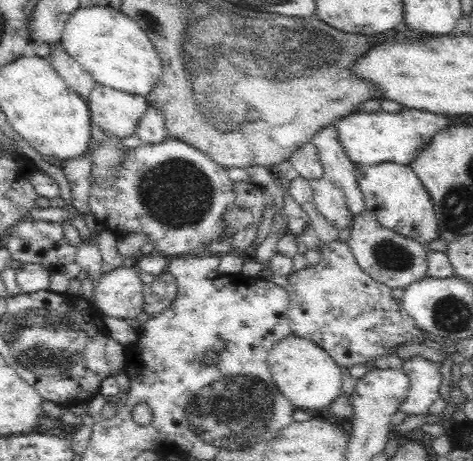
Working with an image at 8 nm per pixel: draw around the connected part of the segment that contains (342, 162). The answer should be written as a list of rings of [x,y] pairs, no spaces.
[[[336,123],[321,129],[311,142],[316,146],[324,177],[342,190],[350,218],[361,216],[367,211],[365,197],[356,179],[355,165],[338,142]]]

